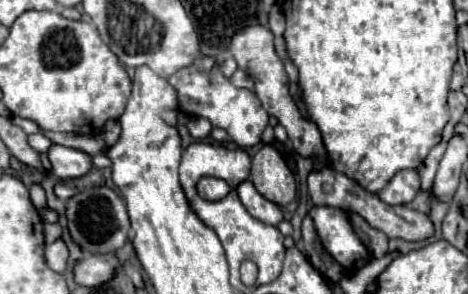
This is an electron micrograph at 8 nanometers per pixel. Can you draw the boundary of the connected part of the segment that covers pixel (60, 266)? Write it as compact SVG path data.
M62 239L54 241L52 245L46 245L46 263L52 271L64 273L66 269L66 259L68 259L68 247Z

